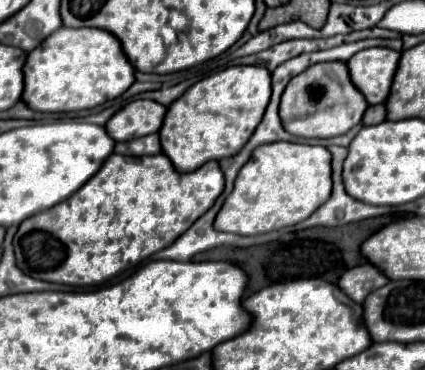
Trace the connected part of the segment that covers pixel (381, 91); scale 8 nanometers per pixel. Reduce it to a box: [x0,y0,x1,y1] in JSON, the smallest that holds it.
[347,48,399,104]

